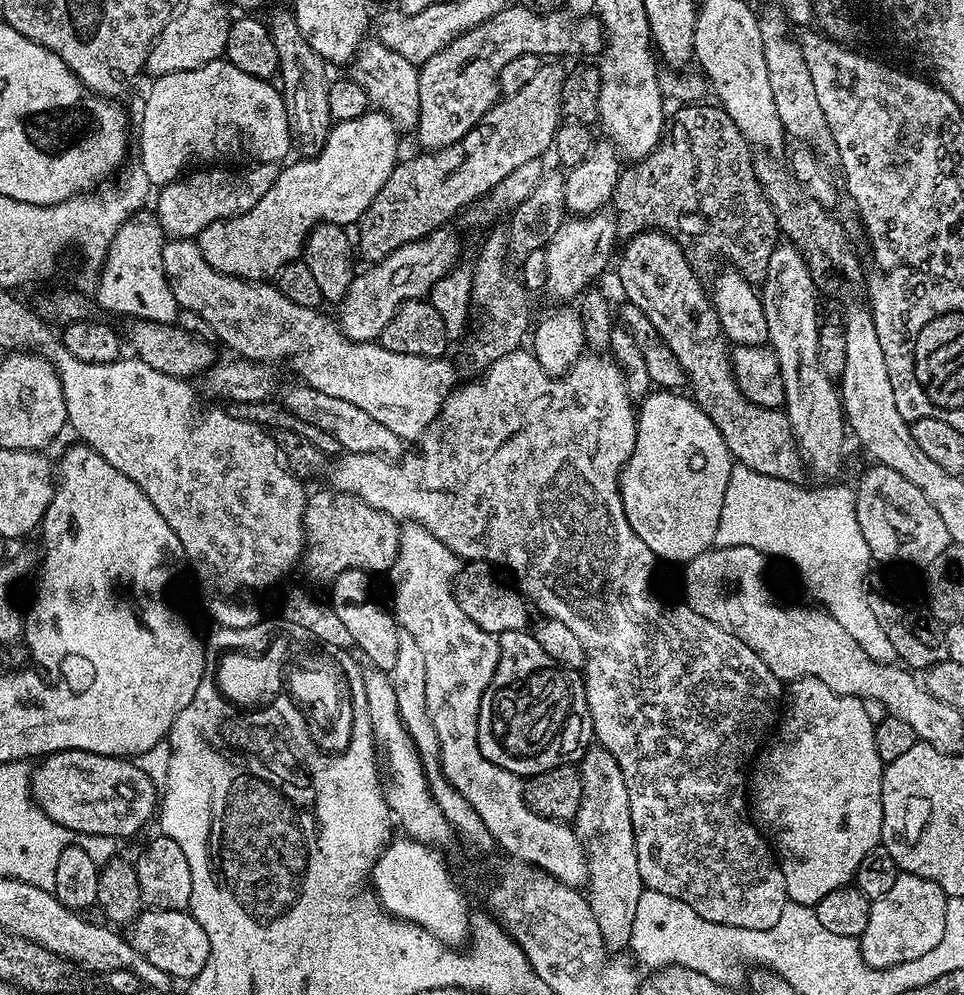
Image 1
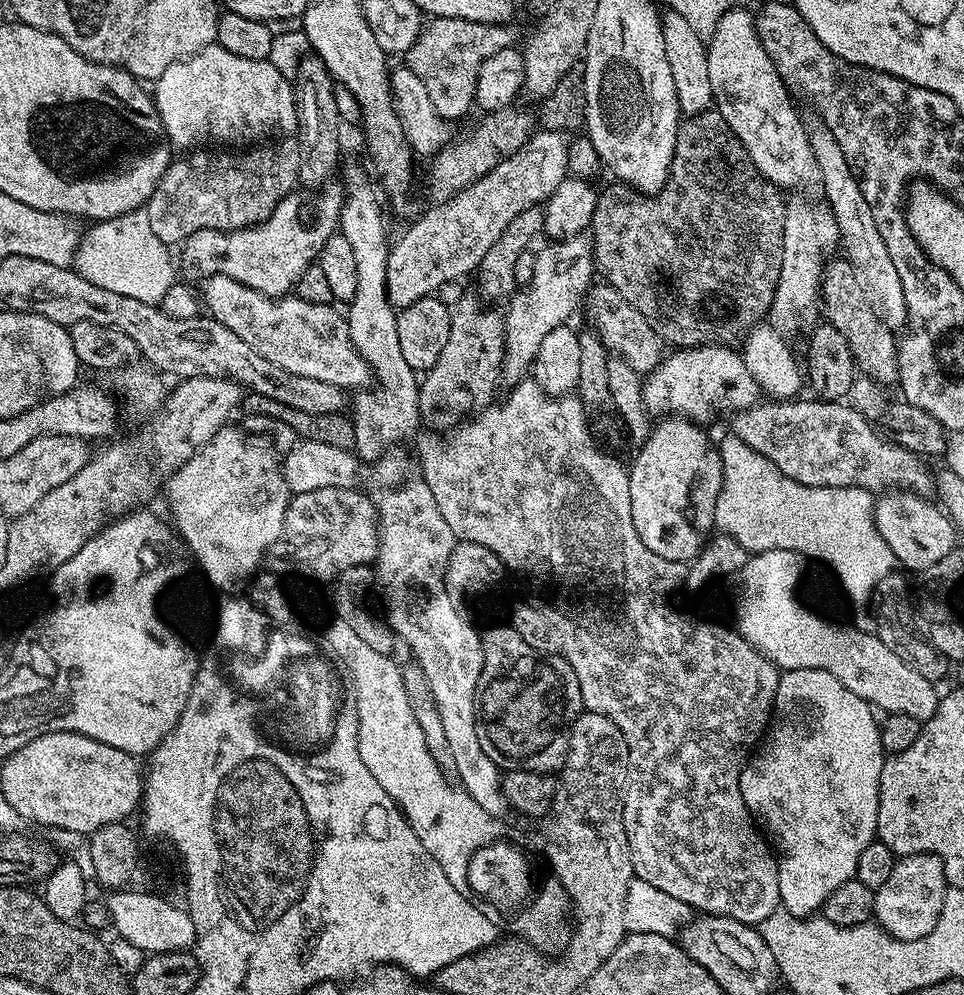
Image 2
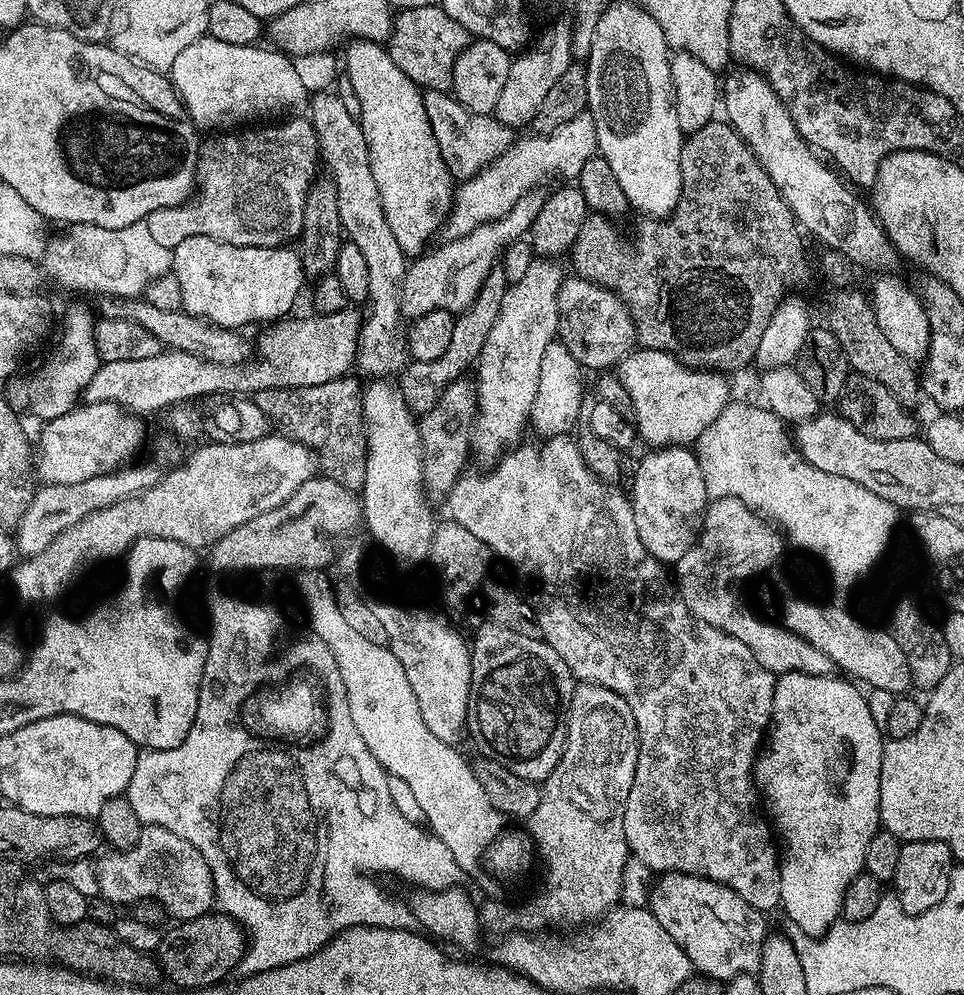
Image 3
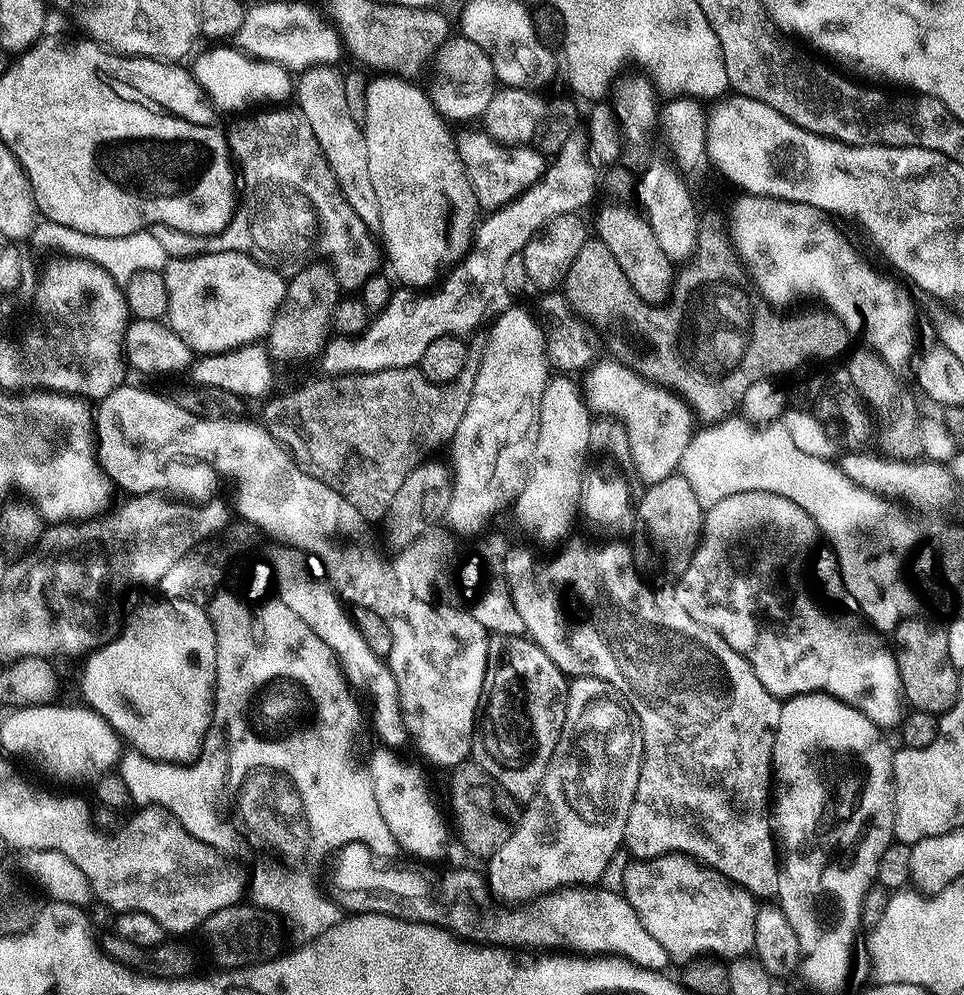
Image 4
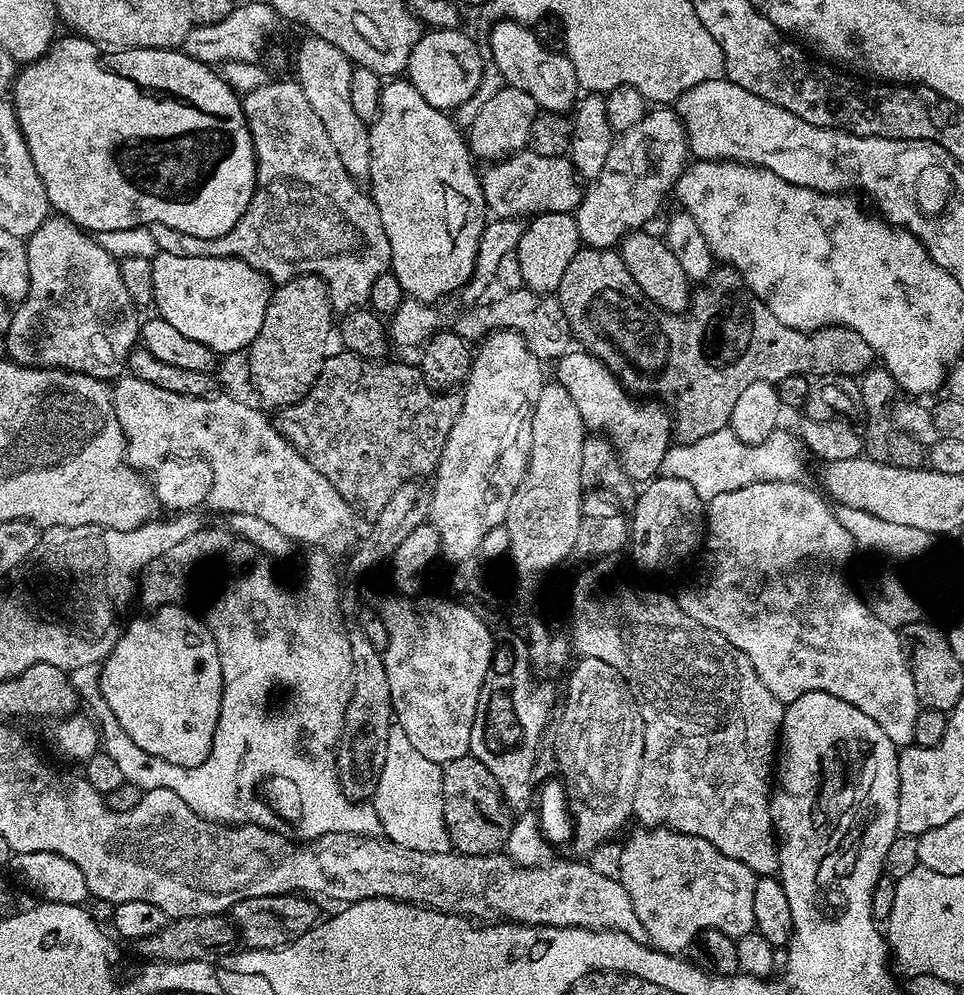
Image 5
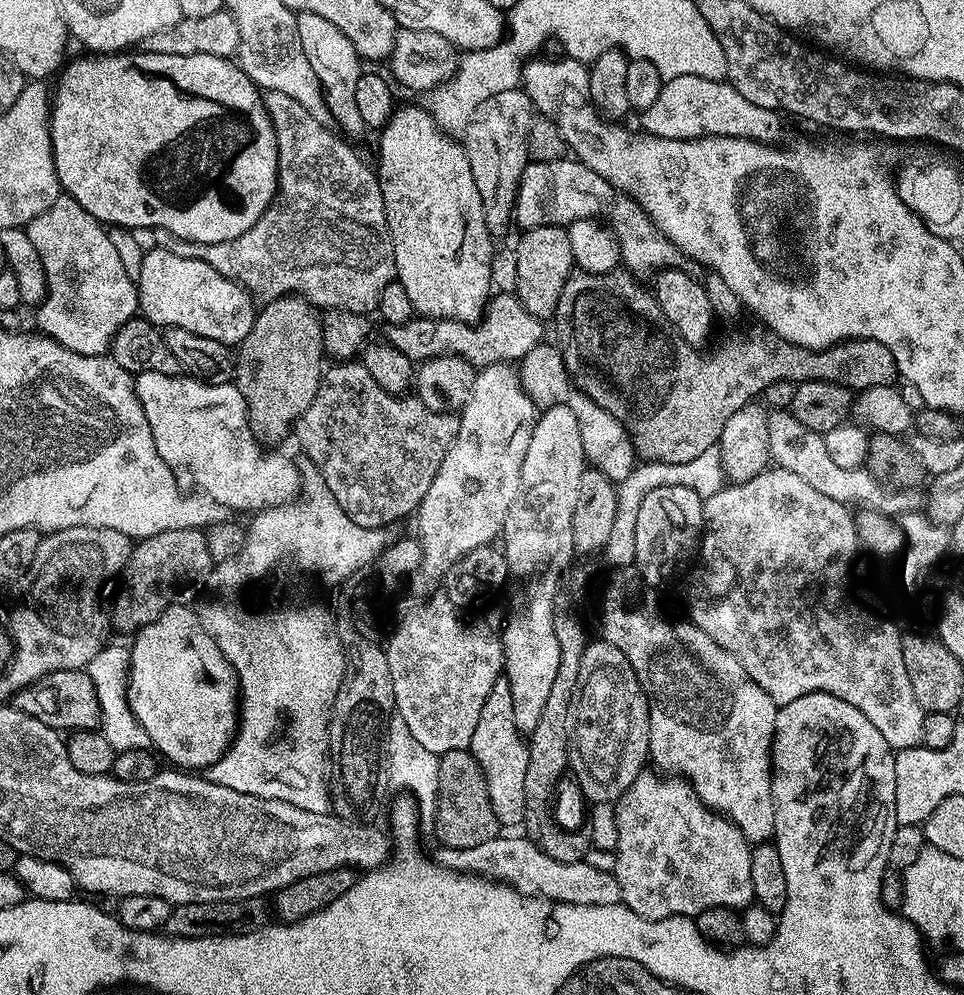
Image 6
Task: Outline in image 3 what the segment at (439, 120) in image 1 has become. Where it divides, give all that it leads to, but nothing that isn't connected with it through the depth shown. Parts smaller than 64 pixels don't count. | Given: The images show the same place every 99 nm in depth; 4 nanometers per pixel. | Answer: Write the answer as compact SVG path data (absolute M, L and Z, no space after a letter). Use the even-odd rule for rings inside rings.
M422 6L421 8L405 8L395 17L392 25L392 34L386 41L388 56L409 76L421 89L433 92L448 92L452 86L452 75L454 74L454 62L462 54L472 40L467 30L459 24L450 14L446 14L440 6Z

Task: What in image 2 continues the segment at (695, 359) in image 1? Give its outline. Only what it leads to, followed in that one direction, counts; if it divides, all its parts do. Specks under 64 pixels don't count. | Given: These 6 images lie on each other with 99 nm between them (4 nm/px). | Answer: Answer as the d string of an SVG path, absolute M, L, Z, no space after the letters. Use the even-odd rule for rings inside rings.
M769 399L731 417L731 435L762 454L784 476L811 488L865 488L873 494L889 490L931 497L934 476L923 459L891 439L880 440L869 419L848 402Z

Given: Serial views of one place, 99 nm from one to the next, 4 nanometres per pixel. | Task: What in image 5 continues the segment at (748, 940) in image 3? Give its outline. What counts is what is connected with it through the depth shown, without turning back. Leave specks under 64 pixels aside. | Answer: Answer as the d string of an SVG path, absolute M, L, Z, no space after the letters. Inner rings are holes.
M667 826L659 828L650 828L647 830L639 830L628 841L625 842L624 848L619 849L620 867L618 869L618 879L621 886L626 890L626 894L630 894L630 902L634 906L634 914L638 914L638 922L642 922L644 927L644 936L650 941L651 947L659 948L662 952L670 952L680 954L691 945L696 939L696 935L702 930L722 930L722 934L733 938L744 936L755 929L754 922L754 890L756 889L757 875L751 872L747 866L740 860L730 858L726 854L722 854L710 842L706 842L706 838L698 838L697 836L685 836L682 832L674 832Z

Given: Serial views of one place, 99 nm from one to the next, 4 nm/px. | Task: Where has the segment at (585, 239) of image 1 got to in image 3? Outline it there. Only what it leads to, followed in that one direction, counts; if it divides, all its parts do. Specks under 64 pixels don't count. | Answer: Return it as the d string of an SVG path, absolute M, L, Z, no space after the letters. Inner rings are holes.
M534 258L525 276L519 282L509 284L506 298L502 298L498 322L494 322L494 330L490 330L486 346L482 346L474 377L479 408L474 429L474 452L484 460L499 461L525 439L524 431L529 431L532 407L538 398L542 358L560 331L558 294L560 283L566 276L560 273L556 264L559 263L552 258Z

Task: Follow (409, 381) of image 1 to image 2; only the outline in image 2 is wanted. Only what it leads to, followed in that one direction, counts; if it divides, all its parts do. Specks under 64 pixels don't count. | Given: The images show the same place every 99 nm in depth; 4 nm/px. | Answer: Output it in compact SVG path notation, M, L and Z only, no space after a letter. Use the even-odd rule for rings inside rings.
M209 276L203 281L202 304L211 319L222 322L226 330L234 330L242 342L254 346L262 358L274 362L274 366L282 366L282 370L290 370L290 374L298 374L301 378L315 378L318 382L330 382L330 386L338 386L345 390L364 390L373 383L372 368L358 354L354 342L348 333L348 322L343 315L335 312L332 304L315 304L301 300L295 294L273 298L246 286L242 282L234 282L229 276Z

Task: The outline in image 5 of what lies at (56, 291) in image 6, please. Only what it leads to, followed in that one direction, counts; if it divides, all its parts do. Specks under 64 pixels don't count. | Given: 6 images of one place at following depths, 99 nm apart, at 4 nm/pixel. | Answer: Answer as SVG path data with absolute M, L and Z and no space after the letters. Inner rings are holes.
M59 214L49 215L48 219L42 222L42 226L38 226L38 230L34 230L34 234L27 237L26 243L28 261L30 262L30 294L26 294L23 302L15 305L10 330L6 333L6 340L8 340L7 359L13 360L16 364L24 364L27 368L63 368L65 372L81 372L87 376L93 376L96 380L115 381L127 369L128 356L132 349L137 347L142 323L141 313L132 303L130 293L126 291L126 285L122 283L120 260L108 253L99 244L95 235L89 234L85 229L78 227L74 221L67 220Z

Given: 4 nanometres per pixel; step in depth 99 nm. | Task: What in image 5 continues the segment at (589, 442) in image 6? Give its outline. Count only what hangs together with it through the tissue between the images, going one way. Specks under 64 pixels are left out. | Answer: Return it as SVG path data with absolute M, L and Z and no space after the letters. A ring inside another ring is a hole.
M569 350L561 360L555 361L554 368L556 368L555 379L566 390L566 394L574 398L574 406L578 406L582 414L585 429L596 434L606 434L607 440L616 449L621 465L630 479L635 482L647 482L653 479L663 469L664 455L667 454L674 440L672 417L668 409L659 402L637 402L624 391L616 374L589 352Z

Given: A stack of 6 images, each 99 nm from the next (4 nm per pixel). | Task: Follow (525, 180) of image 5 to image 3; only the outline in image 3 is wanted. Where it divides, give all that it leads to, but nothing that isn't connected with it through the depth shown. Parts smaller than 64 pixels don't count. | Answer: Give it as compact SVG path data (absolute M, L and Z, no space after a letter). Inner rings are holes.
M428 90L422 97L426 118L440 147L440 156L457 181L469 180L484 168L490 167L498 157L506 154L514 143L513 129L506 127L501 120L496 119L495 115L472 113L448 92Z

